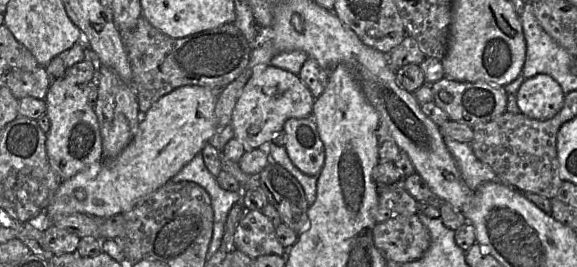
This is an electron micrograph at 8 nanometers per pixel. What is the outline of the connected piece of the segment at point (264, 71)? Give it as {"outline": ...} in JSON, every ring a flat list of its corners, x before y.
{"outline":[[272,64,258,66,246,83,236,106,232,112,230,124,233,127,236,137,247,149,257,149,264,143,272,143,274,136,283,131,283,126,289,118,306,118,312,115,315,97,295,74,285,69,273,66]]}

